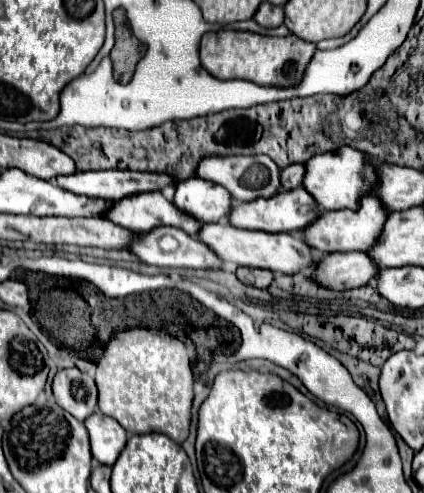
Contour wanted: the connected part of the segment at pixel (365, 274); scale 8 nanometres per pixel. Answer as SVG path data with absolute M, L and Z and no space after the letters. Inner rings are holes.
M329 253L321 257L317 269L313 269L313 279L329 289L345 291L353 287L369 285L377 279L379 265L367 253Z

